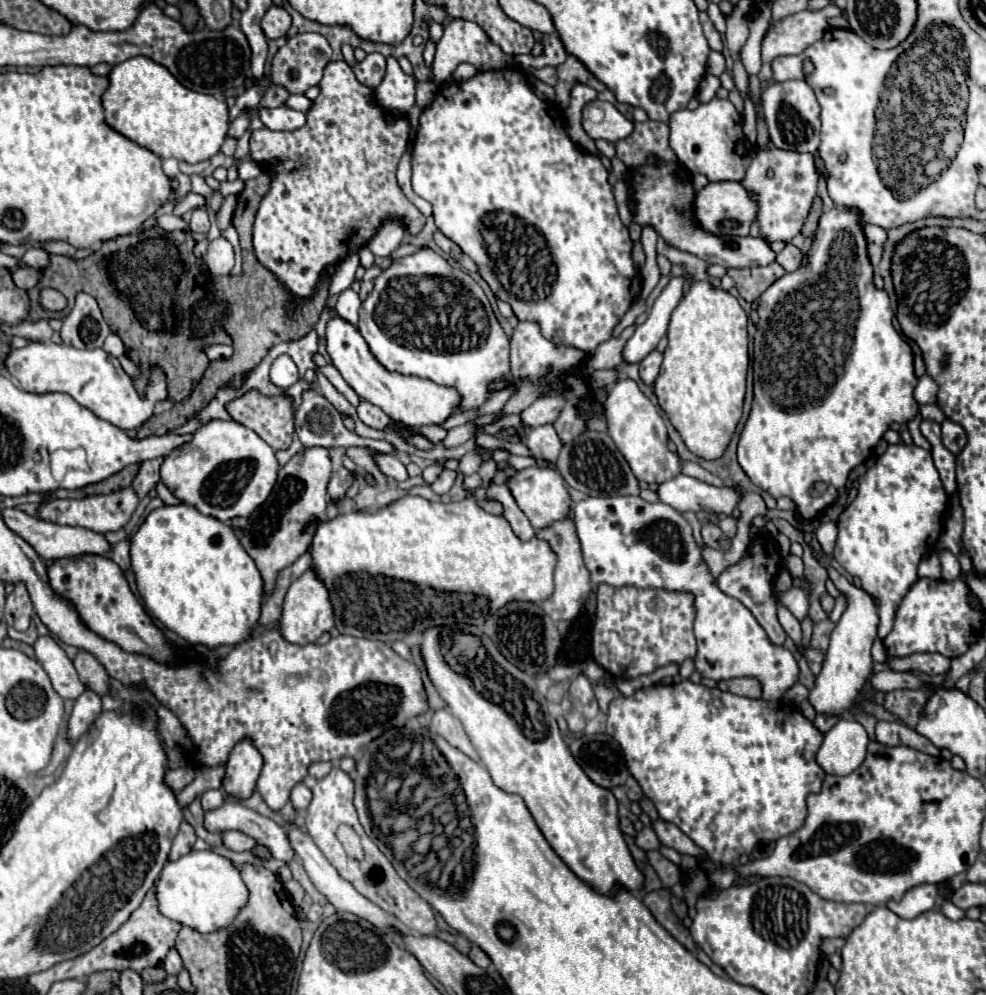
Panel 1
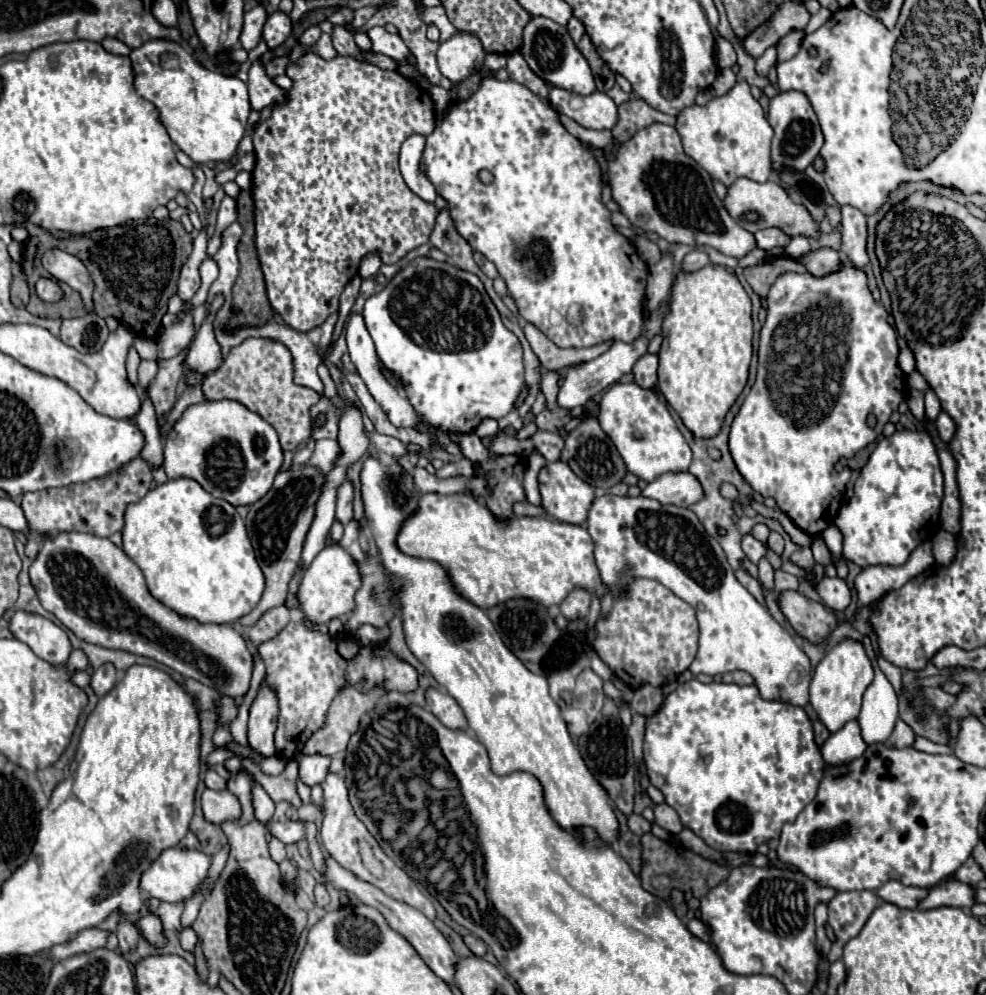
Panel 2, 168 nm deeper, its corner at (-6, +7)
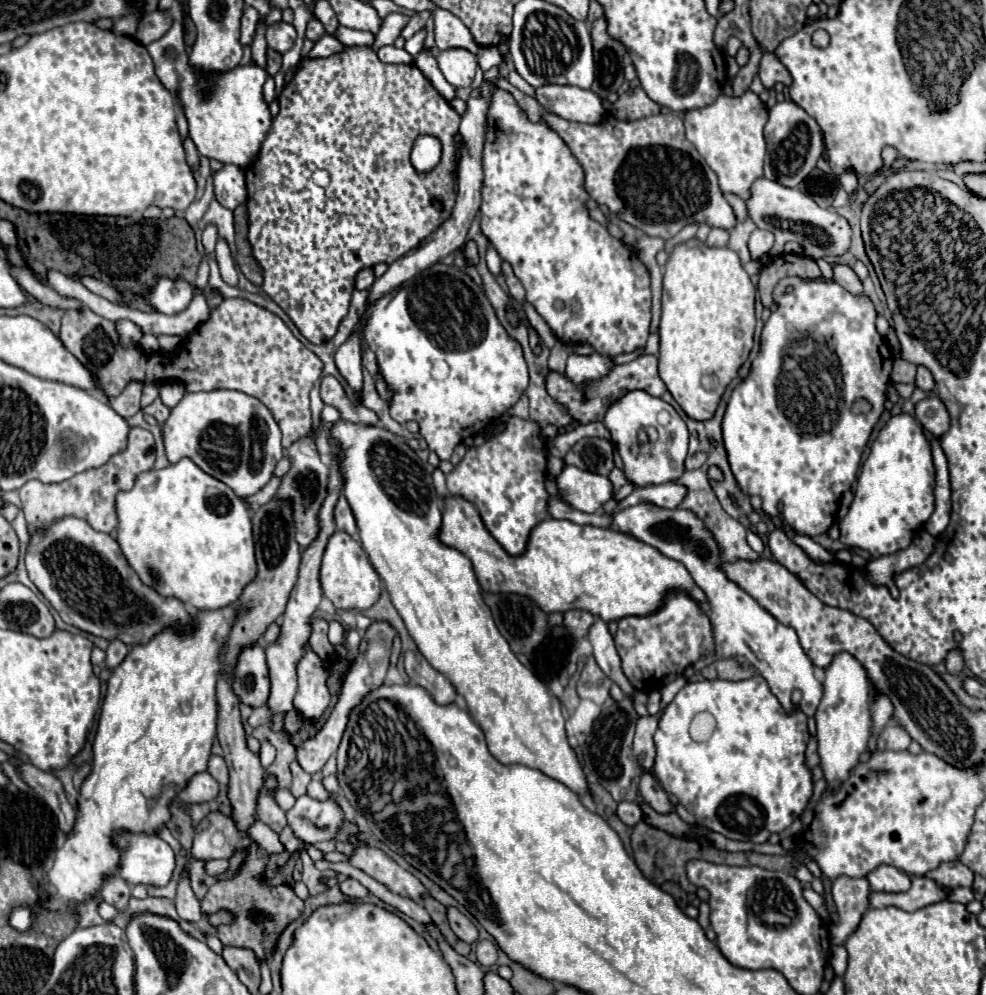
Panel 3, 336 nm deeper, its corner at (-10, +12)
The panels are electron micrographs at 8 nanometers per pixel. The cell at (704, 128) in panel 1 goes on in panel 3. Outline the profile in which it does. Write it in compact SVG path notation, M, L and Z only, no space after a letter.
M748 90L740 98L720 94L712 104L686 112L686 138L696 146L706 164L716 172L722 192L732 192L738 198L748 200L752 182L762 176L762 164L766 154L766 142L762 132L766 120L768 110L752 90Z

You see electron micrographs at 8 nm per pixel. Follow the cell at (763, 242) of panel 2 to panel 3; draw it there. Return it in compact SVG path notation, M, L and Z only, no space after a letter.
M754 230L748 240L748 250L750 250L752 260L760 260L764 254L768 254L772 244L774 244L774 236L770 236L770 232Z

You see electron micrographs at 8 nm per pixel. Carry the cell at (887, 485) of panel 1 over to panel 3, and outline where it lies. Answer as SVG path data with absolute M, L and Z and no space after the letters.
M910 414L892 416L880 430L860 470L856 496L844 518L836 520L840 542L868 550L872 558L904 550L914 532L934 512L934 464L930 442Z

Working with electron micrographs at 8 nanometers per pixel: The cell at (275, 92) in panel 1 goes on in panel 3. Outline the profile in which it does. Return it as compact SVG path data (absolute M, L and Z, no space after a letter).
M268 50L266 52L266 72L270 76L274 76L280 70L280 66L282 66L282 56L278 52L274 52L274 50Z

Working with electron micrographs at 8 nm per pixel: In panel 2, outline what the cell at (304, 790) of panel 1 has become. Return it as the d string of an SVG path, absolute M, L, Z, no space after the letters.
M296 755L300 759L300 781L308 787L314 787L324 781L328 767L330 767L330 757L324 755Z

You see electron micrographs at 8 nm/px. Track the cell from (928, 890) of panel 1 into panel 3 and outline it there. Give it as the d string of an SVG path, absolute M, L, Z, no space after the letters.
M880 864L866 876L866 880L874 892L906 892L910 888L910 876L888 864Z

